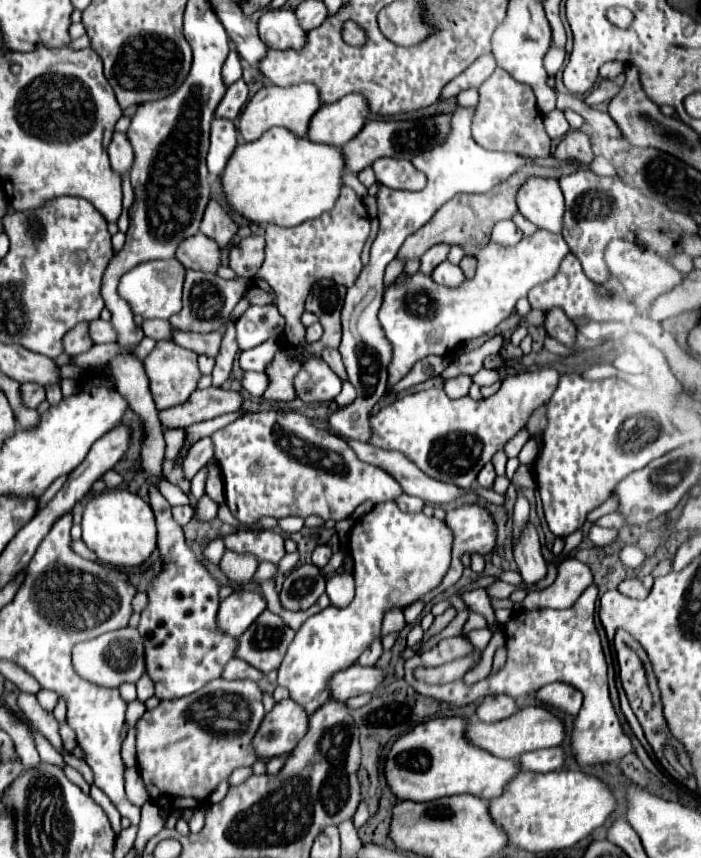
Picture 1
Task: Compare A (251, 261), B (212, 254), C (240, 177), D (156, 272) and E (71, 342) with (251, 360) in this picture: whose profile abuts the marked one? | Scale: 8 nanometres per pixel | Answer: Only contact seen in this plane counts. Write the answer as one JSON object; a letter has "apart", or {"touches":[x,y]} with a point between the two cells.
{"A":"apart","B":"apart","C":"apart","D":"apart","E":"apart"}

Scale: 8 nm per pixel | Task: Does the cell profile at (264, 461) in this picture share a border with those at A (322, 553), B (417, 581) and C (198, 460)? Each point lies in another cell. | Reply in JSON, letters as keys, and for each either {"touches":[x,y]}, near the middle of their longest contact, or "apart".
{"A":"apart","B":{"touches":[384,501]},"C":{"touches":[212,446]}}

